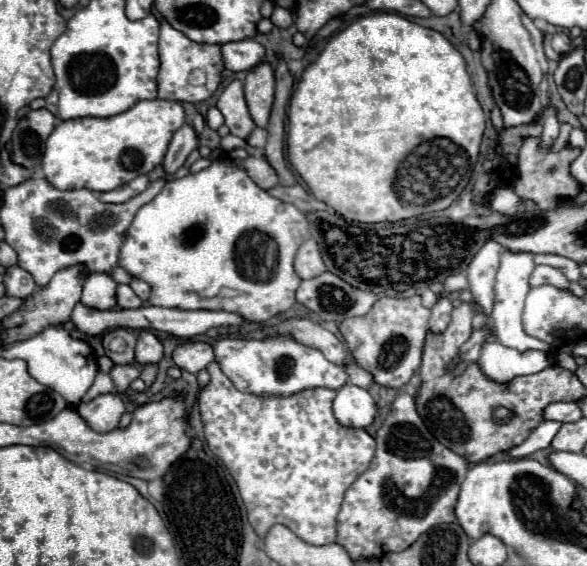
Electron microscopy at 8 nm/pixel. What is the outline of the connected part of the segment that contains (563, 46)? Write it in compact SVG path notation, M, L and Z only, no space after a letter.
M555 34L551 38L551 46L557 54L567 54L571 50L571 38L567 34Z

